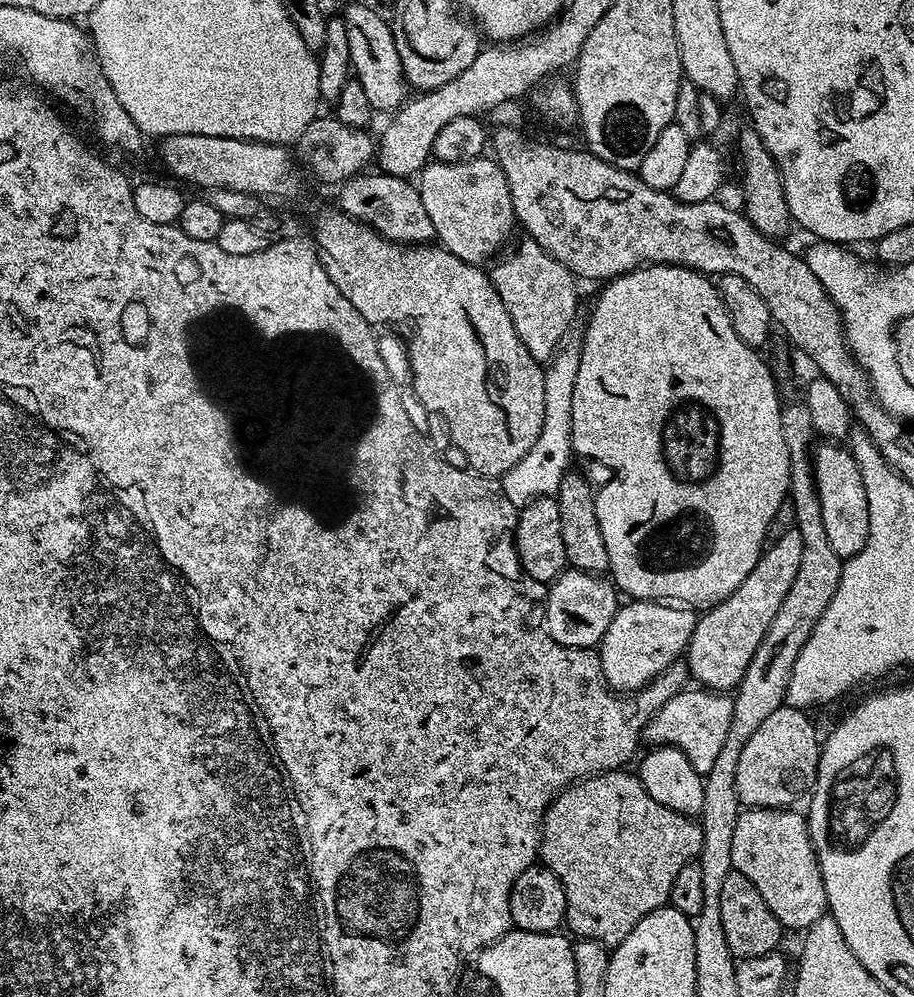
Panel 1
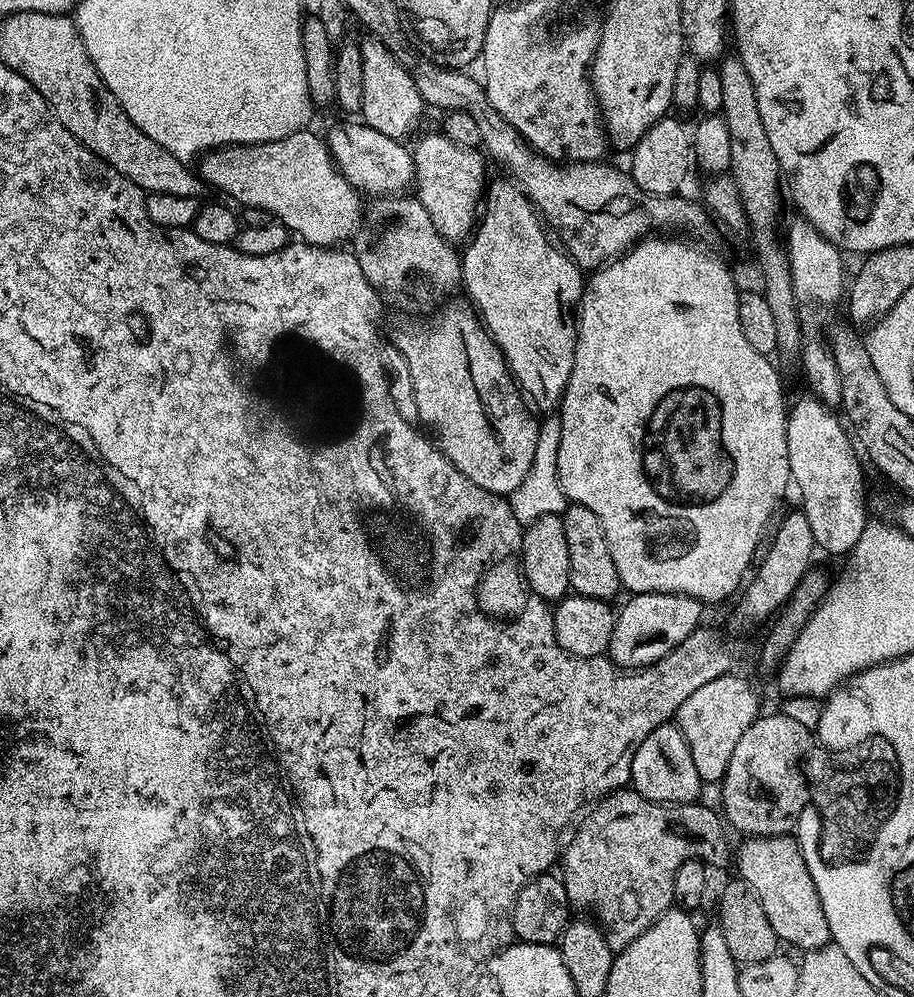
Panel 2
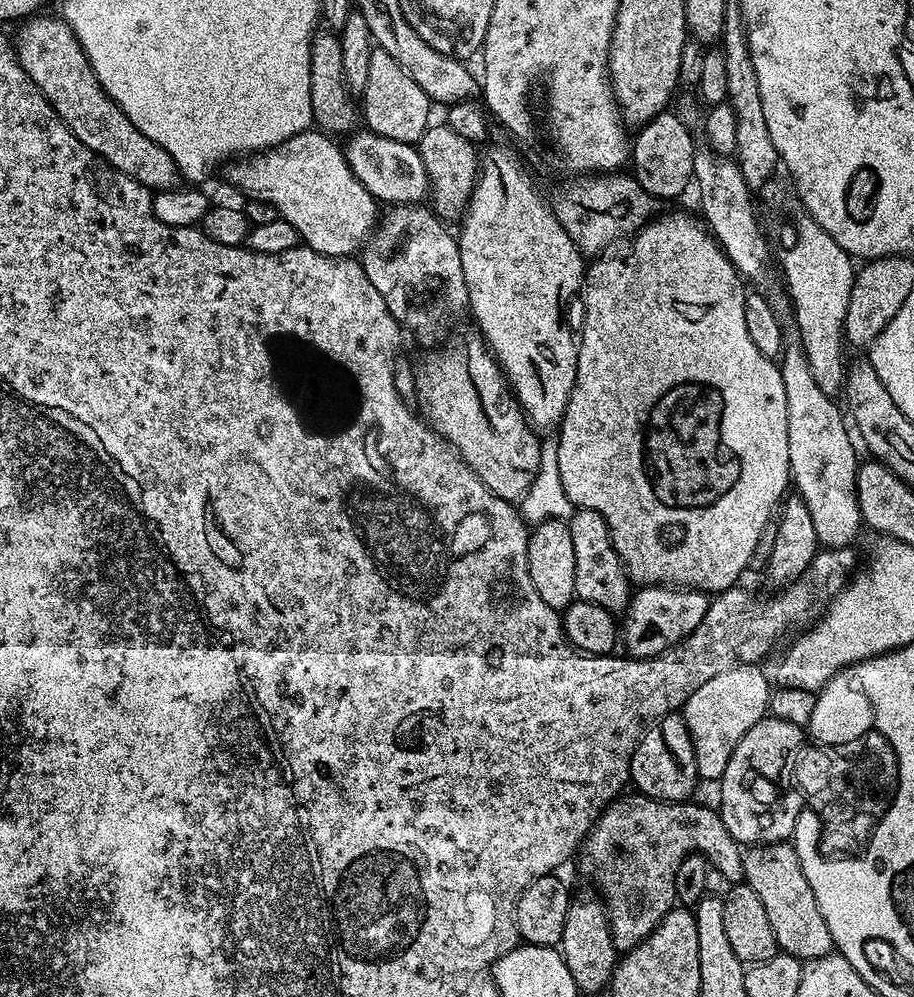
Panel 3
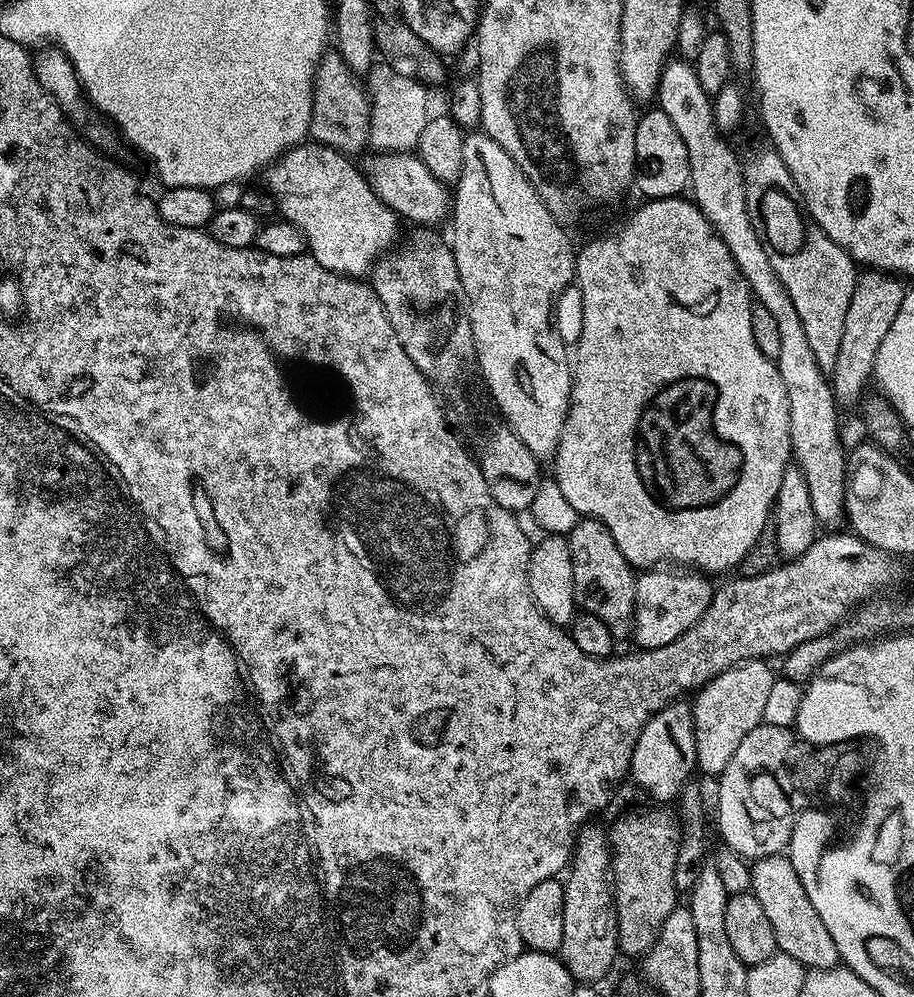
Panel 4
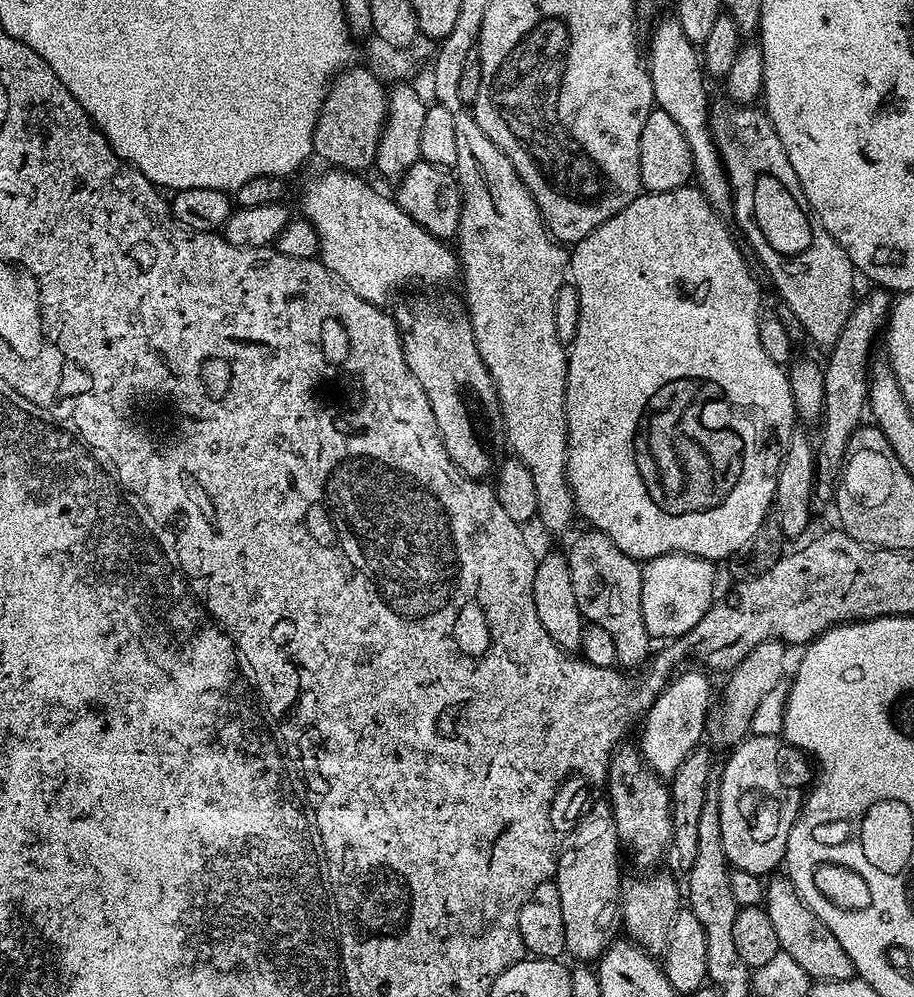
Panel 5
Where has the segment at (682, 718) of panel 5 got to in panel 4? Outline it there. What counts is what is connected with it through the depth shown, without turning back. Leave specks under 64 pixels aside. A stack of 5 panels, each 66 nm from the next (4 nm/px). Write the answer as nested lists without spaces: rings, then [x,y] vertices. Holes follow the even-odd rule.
[[[688,702],[668,704],[649,718],[634,746],[631,779],[636,779],[656,800],[675,801],[689,787],[691,780],[688,779],[697,768],[696,723],[692,720],[692,705]]]

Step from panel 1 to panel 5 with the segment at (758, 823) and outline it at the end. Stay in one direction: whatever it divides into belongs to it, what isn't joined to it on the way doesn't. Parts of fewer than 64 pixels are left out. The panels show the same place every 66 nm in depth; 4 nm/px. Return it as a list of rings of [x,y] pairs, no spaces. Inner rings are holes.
[[[776,874],[767,881],[762,907],[774,926],[774,934],[778,934],[780,951],[790,954],[790,958],[794,958],[794,962],[798,962],[798,966],[802,966],[802,970],[806,970],[806,974],[811,976],[813,981],[853,979],[854,969],[850,954],[842,950],[838,938],[830,934],[818,914],[814,914],[814,910],[806,906],[787,875]]]

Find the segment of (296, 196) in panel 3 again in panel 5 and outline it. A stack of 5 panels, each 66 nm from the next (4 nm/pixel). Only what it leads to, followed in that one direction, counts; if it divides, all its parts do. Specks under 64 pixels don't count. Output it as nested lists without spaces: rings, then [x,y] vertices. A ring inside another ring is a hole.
[[[324,170],[321,176],[316,176],[304,188],[300,196],[300,208],[303,219],[314,226],[320,239],[318,259],[331,275],[335,276],[344,287],[348,288],[358,298],[371,304],[387,305],[387,300],[399,288],[421,280],[424,284],[444,284],[447,280],[457,279],[458,256],[455,251],[447,248],[443,239],[432,236],[410,214],[398,207],[391,195],[383,196],[375,192],[363,179],[363,175],[343,170]]]

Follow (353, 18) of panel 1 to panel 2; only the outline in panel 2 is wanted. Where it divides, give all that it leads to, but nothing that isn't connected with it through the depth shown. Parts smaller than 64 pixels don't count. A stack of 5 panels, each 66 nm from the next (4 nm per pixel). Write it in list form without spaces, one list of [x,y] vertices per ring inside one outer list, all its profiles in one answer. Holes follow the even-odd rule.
[[[380,38],[359,41],[362,56],[362,120],[374,130],[387,136],[403,137],[412,119],[426,108],[419,93],[417,77],[404,69],[404,64],[387,48]]]

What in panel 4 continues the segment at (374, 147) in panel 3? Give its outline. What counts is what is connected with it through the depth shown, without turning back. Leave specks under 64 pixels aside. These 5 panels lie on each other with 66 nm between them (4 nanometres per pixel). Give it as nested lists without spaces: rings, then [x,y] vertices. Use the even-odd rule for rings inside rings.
[[[376,152],[372,154],[365,164],[362,164],[362,171],[368,177],[368,185],[390,206],[390,210],[395,212],[401,221],[416,224],[412,226],[440,226],[449,219],[450,216],[450,188],[445,181],[438,179],[426,165],[420,161],[419,155],[412,152]]]

